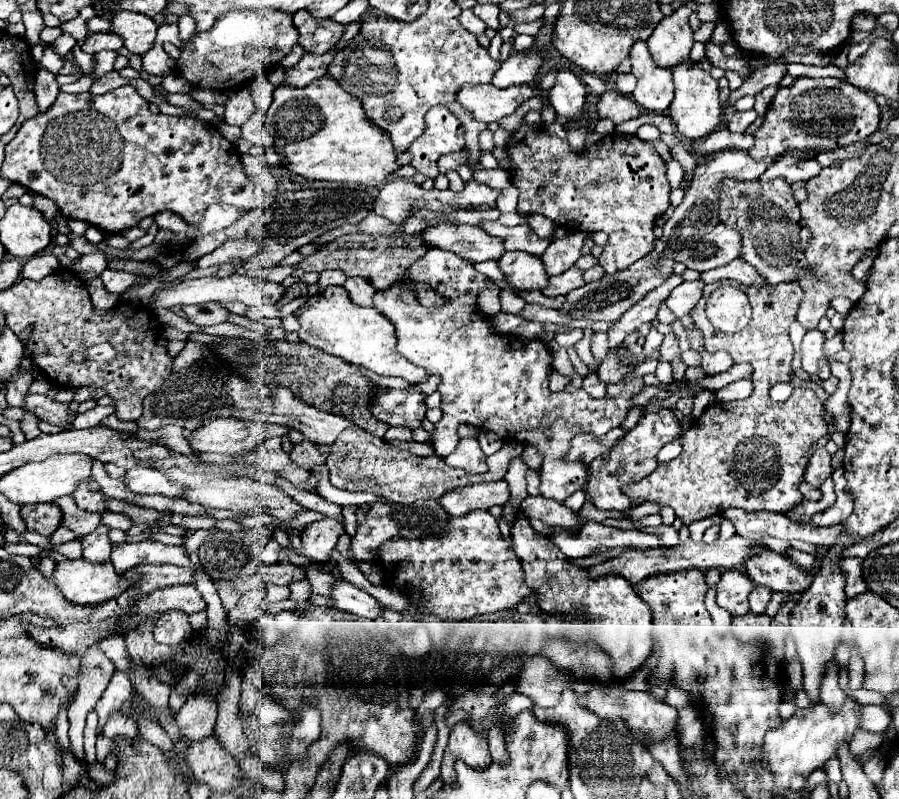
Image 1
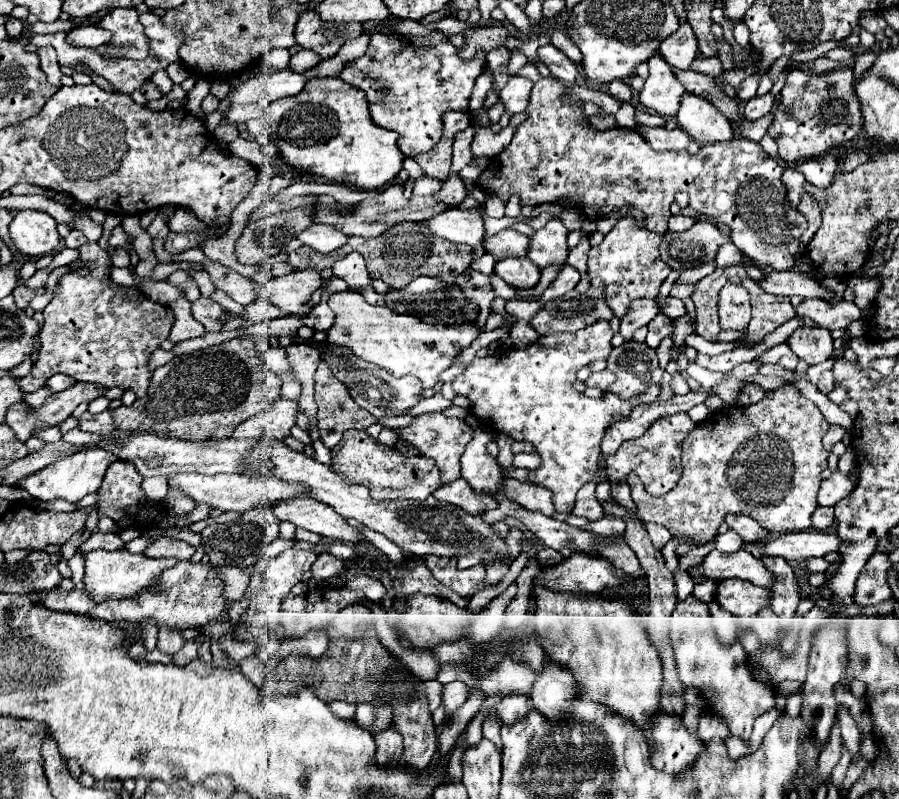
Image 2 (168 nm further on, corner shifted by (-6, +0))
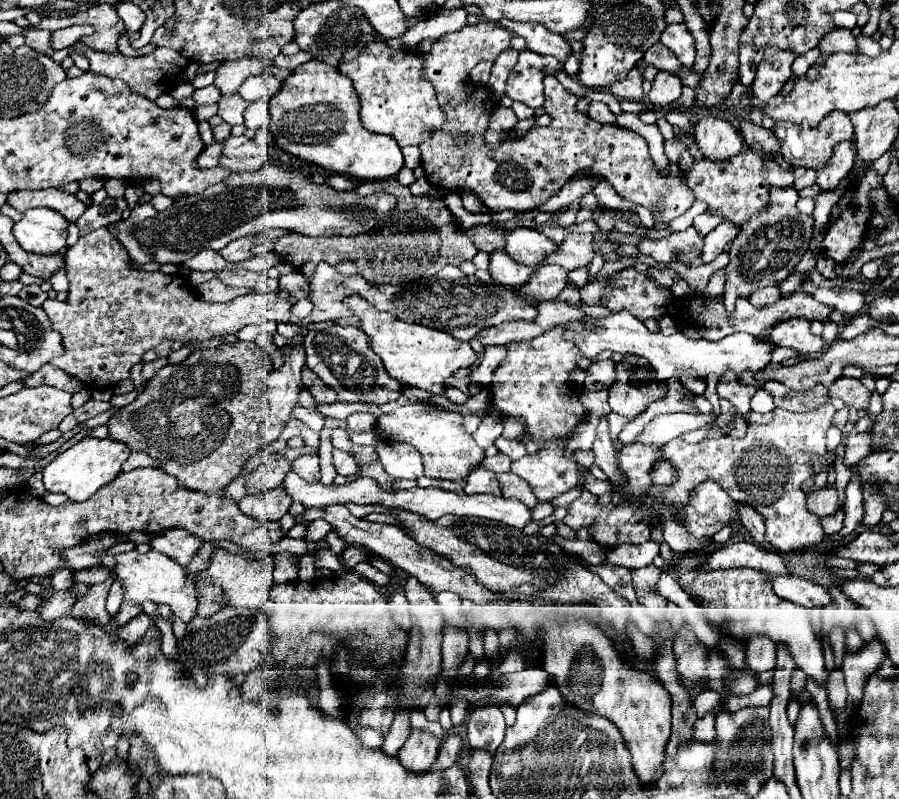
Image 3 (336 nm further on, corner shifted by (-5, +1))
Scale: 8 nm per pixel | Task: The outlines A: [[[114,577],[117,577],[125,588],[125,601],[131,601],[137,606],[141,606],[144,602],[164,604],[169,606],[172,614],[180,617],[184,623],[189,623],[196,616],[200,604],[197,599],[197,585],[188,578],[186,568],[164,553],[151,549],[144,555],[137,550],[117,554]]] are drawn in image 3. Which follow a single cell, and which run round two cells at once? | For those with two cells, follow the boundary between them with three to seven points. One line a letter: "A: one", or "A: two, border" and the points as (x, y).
A: one

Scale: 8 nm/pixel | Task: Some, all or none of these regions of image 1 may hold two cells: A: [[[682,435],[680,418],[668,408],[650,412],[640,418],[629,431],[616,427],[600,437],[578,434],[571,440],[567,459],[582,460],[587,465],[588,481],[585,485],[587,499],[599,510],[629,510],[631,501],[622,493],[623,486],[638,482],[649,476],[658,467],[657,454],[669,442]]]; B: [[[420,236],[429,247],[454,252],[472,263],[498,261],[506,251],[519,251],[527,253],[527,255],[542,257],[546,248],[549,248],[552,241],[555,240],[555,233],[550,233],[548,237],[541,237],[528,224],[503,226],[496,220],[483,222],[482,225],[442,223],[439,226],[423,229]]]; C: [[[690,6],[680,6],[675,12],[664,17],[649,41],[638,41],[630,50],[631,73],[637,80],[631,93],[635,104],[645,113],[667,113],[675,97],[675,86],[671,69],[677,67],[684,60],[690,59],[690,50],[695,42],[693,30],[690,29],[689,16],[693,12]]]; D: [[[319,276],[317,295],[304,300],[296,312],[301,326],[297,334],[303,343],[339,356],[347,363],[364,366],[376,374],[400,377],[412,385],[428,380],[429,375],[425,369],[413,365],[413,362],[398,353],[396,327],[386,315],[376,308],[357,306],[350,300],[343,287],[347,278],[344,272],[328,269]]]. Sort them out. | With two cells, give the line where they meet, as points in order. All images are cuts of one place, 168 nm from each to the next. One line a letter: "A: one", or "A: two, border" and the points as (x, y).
A: two, border (627, 431), (607, 452), (595, 457), (587, 465)
B: two, border (480, 227), (490, 234), (500, 237), (506, 250)
C: two, border (646, 41), (647, 50), (653, 61), (659, 67), (670, 69)
D: two, border (342, 286), (337, 284), (330, 285), (321, 294), (317, 295)

